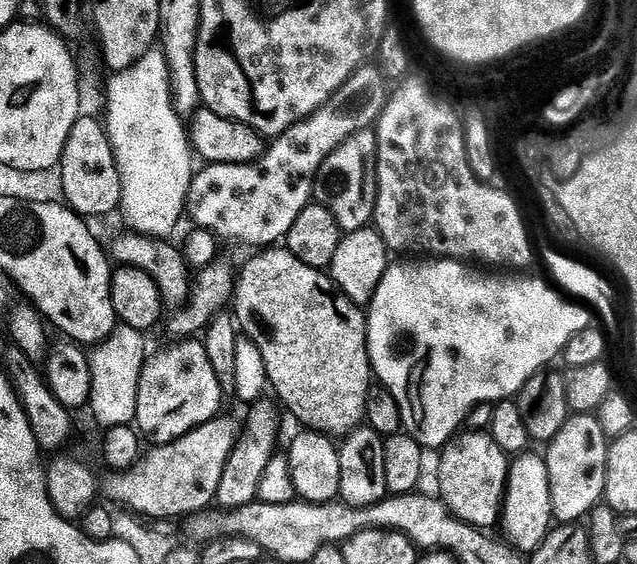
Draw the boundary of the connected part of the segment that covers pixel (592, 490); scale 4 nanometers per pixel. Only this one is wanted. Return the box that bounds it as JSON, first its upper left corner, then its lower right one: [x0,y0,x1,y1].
[547,415,611,522]

